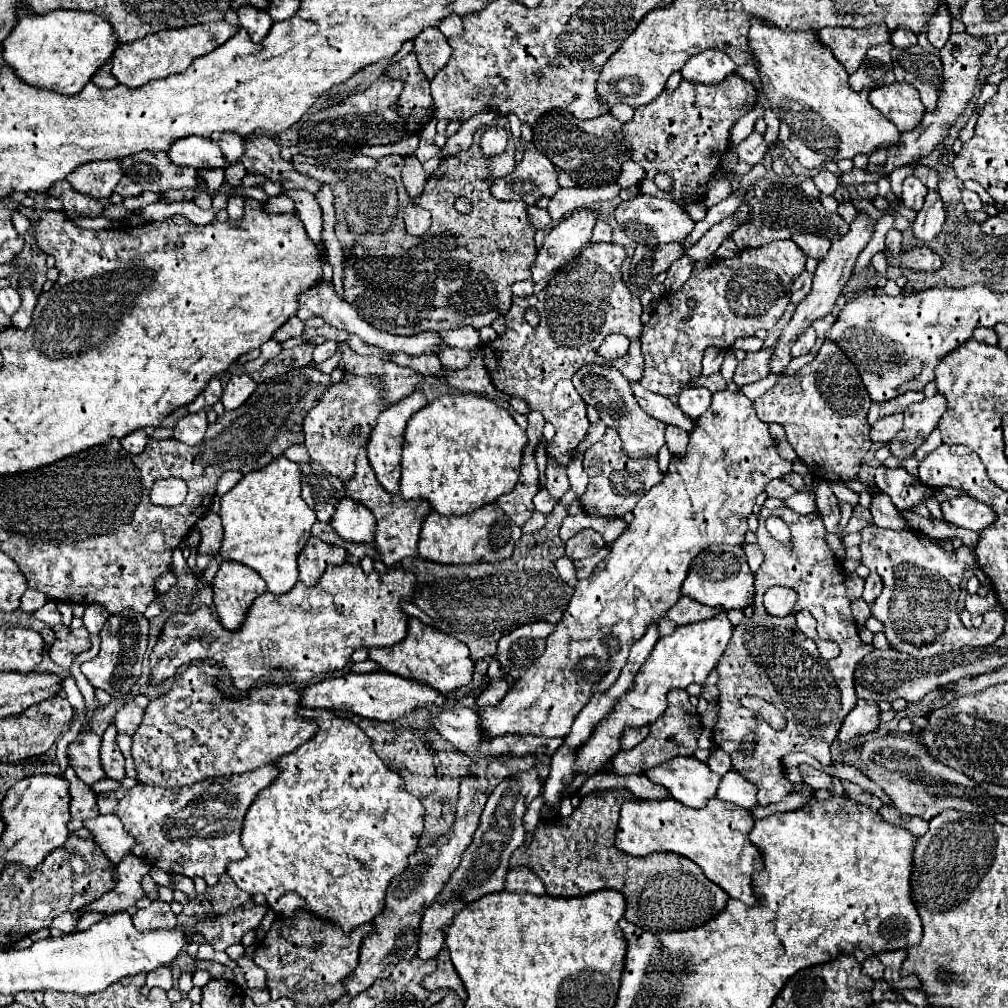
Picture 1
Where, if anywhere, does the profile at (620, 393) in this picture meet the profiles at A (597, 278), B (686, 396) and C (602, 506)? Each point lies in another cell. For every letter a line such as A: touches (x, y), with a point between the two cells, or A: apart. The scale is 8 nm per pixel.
A: touches (595, 363)
B: apart
C: touches (625, 452)

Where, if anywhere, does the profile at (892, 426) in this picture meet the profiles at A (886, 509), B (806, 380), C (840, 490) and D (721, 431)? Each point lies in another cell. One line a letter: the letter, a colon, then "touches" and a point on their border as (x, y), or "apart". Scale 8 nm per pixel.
A: apart
B: touches (869, 434)
C: apart
D: apart

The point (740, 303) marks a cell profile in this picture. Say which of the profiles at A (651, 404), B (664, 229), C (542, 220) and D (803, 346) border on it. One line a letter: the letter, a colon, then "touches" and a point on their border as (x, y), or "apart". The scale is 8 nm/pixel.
A: touches (652, 391)
B: apart
C: apart
D: apart

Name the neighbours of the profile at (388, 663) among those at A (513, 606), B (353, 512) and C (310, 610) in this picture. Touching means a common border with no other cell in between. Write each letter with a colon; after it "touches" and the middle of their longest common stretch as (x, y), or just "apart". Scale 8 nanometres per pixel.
A: touches (460, 642)
B: apart
C: touches (397, 642)

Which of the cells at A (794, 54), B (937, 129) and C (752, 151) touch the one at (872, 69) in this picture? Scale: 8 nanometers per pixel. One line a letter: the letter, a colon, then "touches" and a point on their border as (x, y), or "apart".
A: touches (852, 88)
B: apart
C: apart

